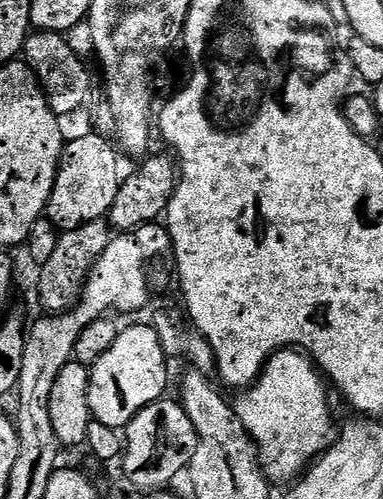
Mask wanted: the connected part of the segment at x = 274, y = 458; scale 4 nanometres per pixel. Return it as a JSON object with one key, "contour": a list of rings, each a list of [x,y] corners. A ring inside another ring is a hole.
{"contour":[[[285,350],[278,352],[271,356],[267,364],[264,365],[264,371],[260,373],[259,380],[255,384],[243,389],[239,393],[240,396],[234,400],[234,407],[236,410],[236,417],[242,422],[242,426],[248,431],[248,437],[252,439],[252,443],[256,446],[256,455],[260,457],[260,466],[264,470],[264,475],[268,477],[269,481],[276,482],[276,480],[288,480],[292,482],[297,479],[321,455],[326,448],[328,448],[330,441],[334,436],[334,428],[332,432],[332,412],[328,409],[328,392],[324,389],[325,381],[322,379],[321,373],[318,371],[315,363],[303,351],[300,350]]]}

